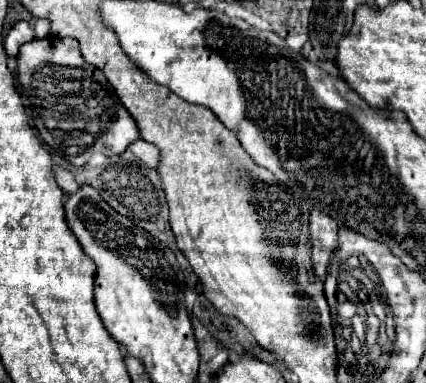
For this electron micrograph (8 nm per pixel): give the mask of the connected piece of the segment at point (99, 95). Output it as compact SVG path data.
M54 36L52 40L34 38L20 48L16 62L18 82L28 96L32 118L40 136L72 166L86 166L94 152L102 152L104 156L122 154L140 138L134 118L122 106L106 76L82 58L76 40Z

